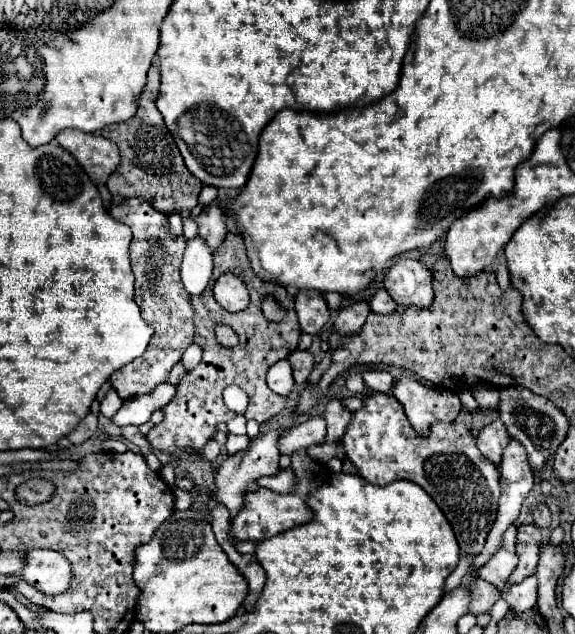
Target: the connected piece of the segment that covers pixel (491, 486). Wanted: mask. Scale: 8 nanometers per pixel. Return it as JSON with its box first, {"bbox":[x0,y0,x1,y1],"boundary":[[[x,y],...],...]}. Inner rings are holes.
{"bbox":[341,393,499,555],"boundary":[[[371,393],[363,403],[365,407],[353,415],[347,433],[341,439],[345,453],[359,469],[359,475],[375,485],[389,485],[391,481],[405,479],[423,487],[445,513],[459,547],[467,555],[477,555],[495,521],[499,471],[489,459],[479,455],[471,431],[461,421],[441,421],[433,423],[429,437],[421,437],[413,431],[405,409],[393,395]]]}

